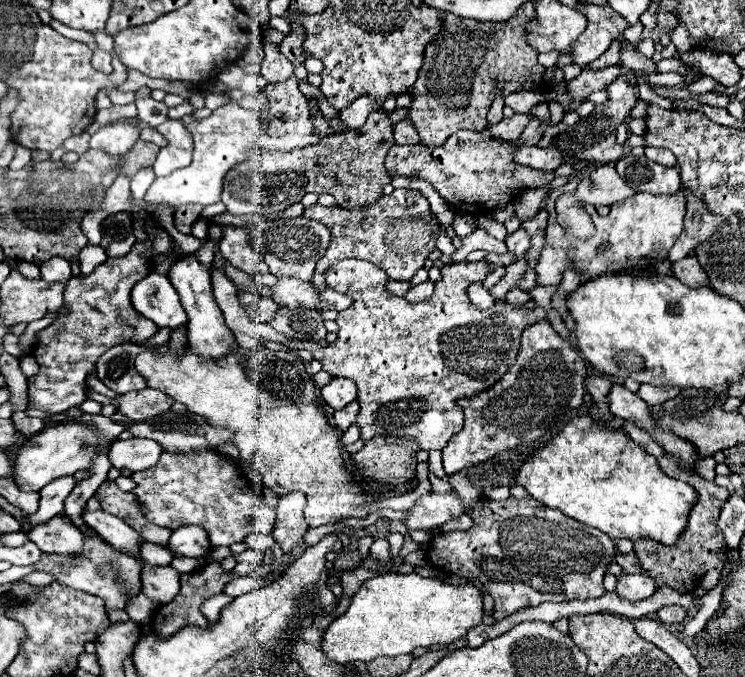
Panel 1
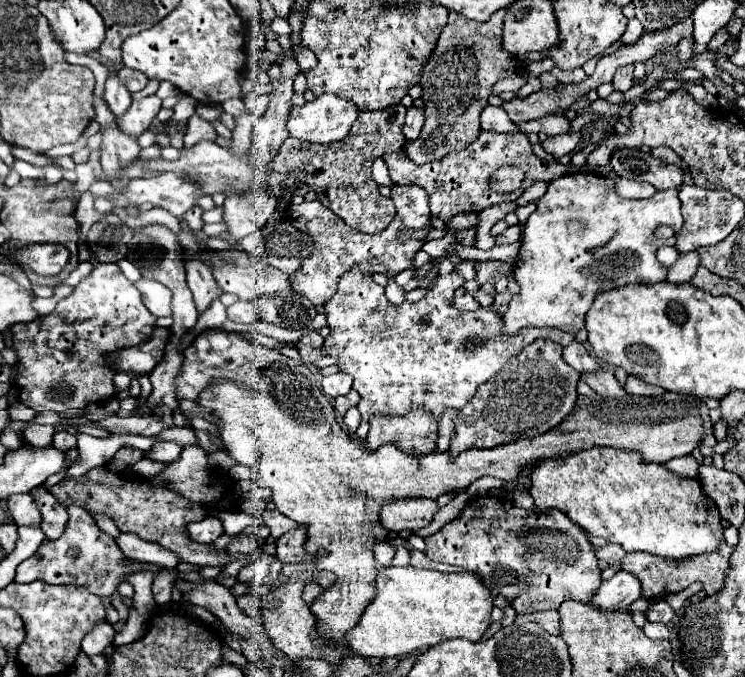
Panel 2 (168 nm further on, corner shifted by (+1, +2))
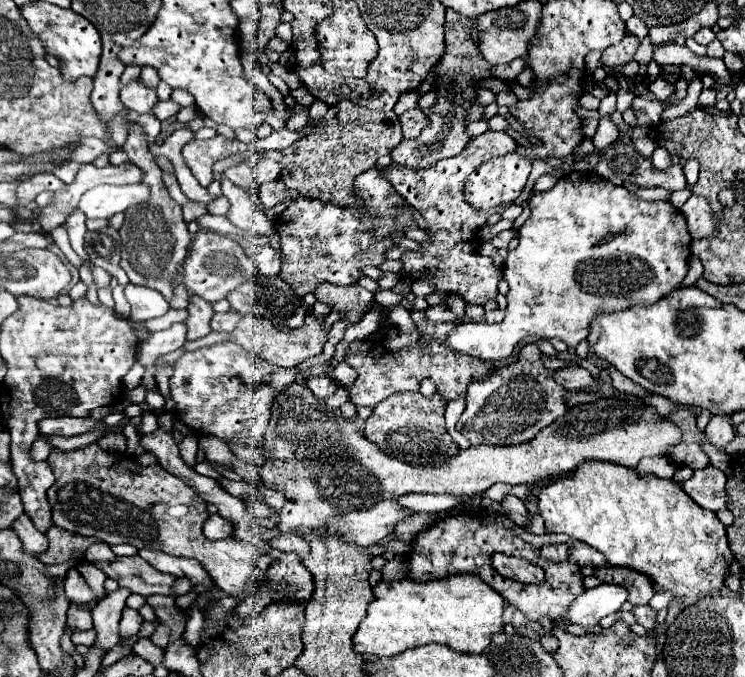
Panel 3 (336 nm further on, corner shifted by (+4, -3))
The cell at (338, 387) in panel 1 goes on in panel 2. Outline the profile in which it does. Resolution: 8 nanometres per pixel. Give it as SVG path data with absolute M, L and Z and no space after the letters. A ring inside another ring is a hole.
M335 373L323 377L323 393L331 399L347 395L351 391L351 377L345 373Z

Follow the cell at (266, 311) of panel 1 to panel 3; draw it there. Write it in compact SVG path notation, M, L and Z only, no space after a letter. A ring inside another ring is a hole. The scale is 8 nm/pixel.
M232 310L226 312L226 314L214 314L214 318L210 322L210 328L214 332L230 332L230 330L236 328L236 324L240 322L240 318L242 318L242 314L232 312Z

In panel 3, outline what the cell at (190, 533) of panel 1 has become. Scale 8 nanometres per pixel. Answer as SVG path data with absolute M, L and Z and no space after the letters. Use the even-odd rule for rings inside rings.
M212 514L206 522L204 522L204 536L210 540L220 540L220 538L228 538L232 536L234 526L232 522L228 522L226 518L220 518L220 514Z

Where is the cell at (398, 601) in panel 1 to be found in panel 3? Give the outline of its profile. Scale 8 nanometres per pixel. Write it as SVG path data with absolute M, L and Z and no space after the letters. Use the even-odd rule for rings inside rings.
M454 574L430 582L378 582L368 614L352 638L354 652L382 658L438 642L460 654L478 654L494 634L504 630L504 604L506 600L474 574Z

